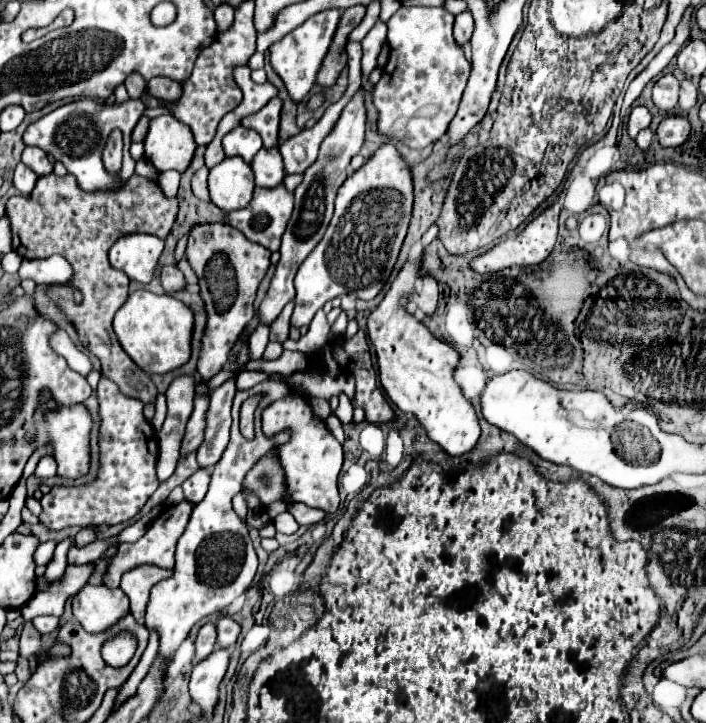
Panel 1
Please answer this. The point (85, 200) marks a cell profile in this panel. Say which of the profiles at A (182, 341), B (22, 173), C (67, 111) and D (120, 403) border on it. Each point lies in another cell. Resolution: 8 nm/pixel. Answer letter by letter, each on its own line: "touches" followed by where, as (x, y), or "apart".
A: touches (120, 342)
B: touches (32, 188)
C: touches (98, 188)
D: touches (121, 391)

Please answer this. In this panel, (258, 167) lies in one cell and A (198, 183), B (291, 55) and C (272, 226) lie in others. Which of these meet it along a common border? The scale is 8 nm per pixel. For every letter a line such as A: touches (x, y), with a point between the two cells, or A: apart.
A: apart
B: apart
C: touches (268, 187)

